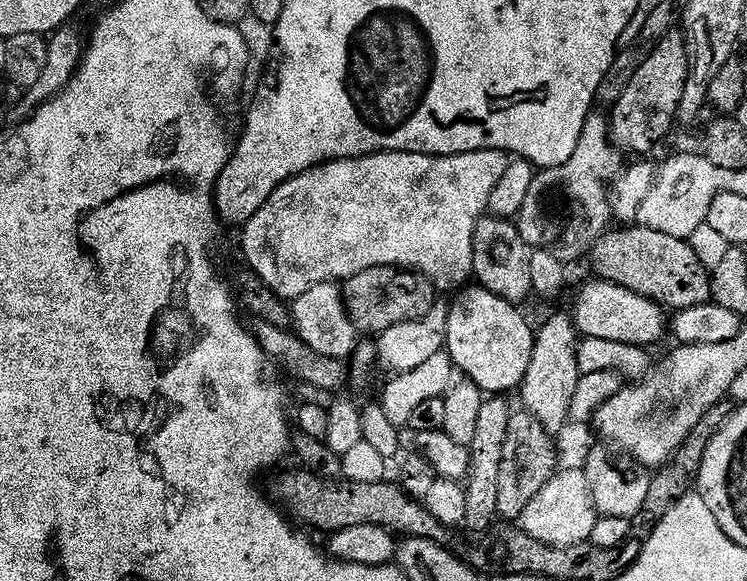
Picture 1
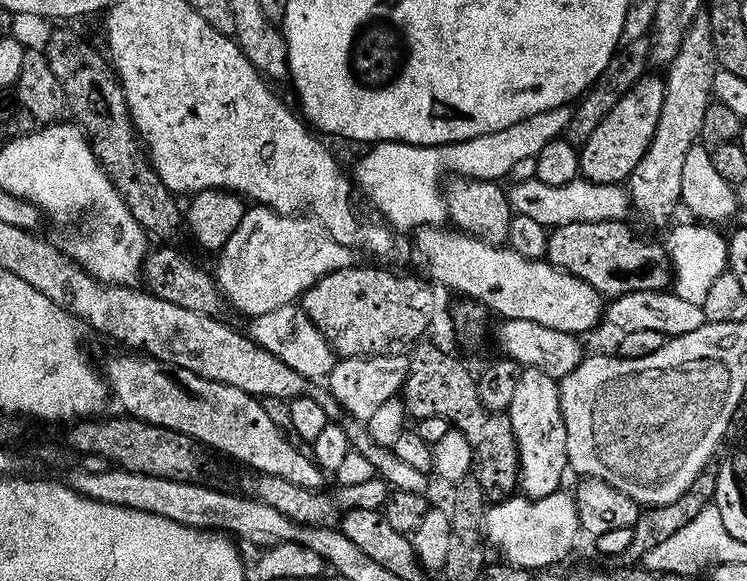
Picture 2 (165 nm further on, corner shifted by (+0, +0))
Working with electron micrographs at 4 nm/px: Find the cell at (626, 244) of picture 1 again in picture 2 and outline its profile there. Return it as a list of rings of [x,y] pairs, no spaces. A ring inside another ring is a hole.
[[[611,220],[610,222],[582,222],[574,226],[562,226],[555,229],[549,235],[549,248],[547,261],[553,264],[555,268],[560,268],[566,274],[570,274],[574,278],[582,278],[582,282],[586,282],[590,286],[594,286],[594,290],[598,290],[601,296],[605,298],[615,298],[617,296],[625,296],[626,294],[638,294],[639,292],[666,292],[673,287],[674,284],[674,265],[672,262],[672,253],[668,251],[663,243],[655,244],[652,240],[647,240],[644,236],[639,236],[634,229],[631,228],[631,223],[623,220]]]

